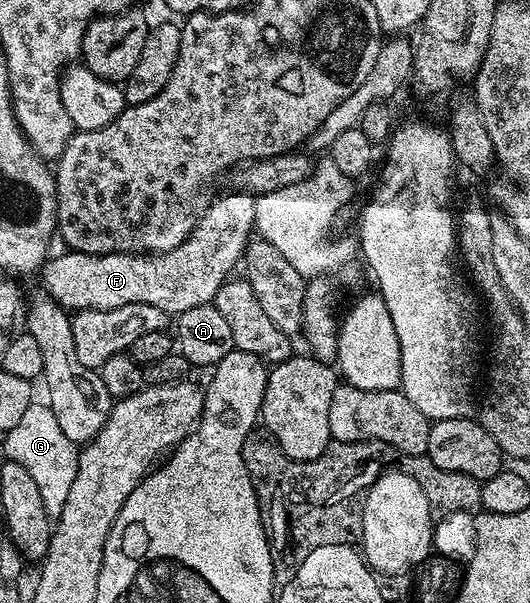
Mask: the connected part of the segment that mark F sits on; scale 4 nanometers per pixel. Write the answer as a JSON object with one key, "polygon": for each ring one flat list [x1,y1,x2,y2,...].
{"polygon":[[240,193,241,195,223,195,219,199,214,198,209,206,205,208,203,214,200,216,196,229,184,239,175,249,170,251,163,251,160,253,146,253,144,255,128,255,127,253,109,253,107,255,92,255,91,253,83,253,82,251,74,251,72,249,66,250,66,255,54,254,52,258,46,262,45,266,39,272,39,279,45,282,44,290,50,295,56,303,60,303,62,307,68,309,70,312,76,313,78,311,106,311,107,309,119,309,123,305,155,305,155,309,163,309,171,317,176,317,187,309,195,309,195,305,207,305,213,303,217,298,219,289,227,282,229,282,233,271,242,262,246,247,251,242,251,236,254,234,257,226,257,199,252,194]]}

